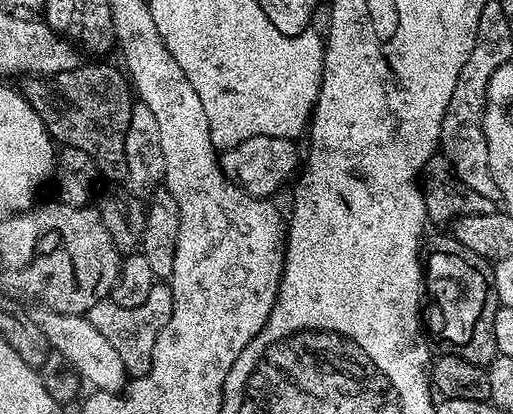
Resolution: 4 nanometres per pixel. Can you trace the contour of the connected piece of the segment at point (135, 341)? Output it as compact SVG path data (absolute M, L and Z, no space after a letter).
M155 282L152 289L149 290L148 297L140 305L122 308L108 298L97 302L97 306L89 309L85 315L89 323L97 326L97 330L101 330L101 334L105 334L105 338L109 338L109 342L113 342L117 354L121 354L121 362L125 362L127 369L139 374L144 371L145 362L150 361L155 335L165 326L165 322L169 322L172 310L173 294L170 283Z

